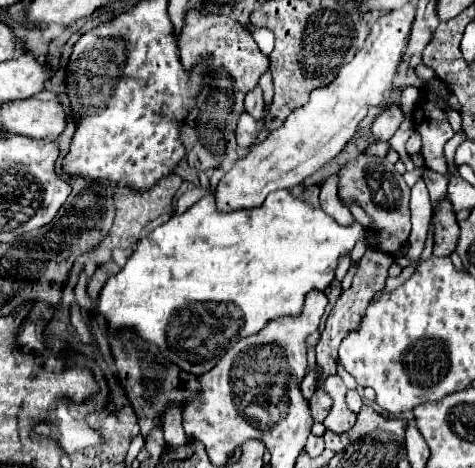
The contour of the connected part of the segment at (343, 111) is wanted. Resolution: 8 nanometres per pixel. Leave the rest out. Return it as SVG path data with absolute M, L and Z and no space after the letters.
M408 2L402 8L380 16L372 24L364 46L340 68L338 76L328 86L312 90L308 104L296 108L278 130L270 132L264 142L254 144L246 158L234 162L232 170L224 174L216 188L218 210L232 212L262 206L270 192L298 186L304 178L340 154L370 106L380 106L384 102L384 92L394 88L394 76L410 38L414 14L416 6Z

